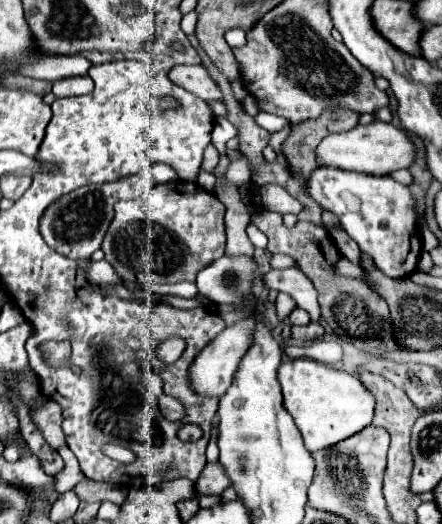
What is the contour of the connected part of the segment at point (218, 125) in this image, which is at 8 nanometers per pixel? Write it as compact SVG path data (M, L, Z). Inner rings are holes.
M216 116L216 122L214 122L214 130L212 130L212 144L216 146L216 150L219 153L226 153L226 142L230 138L234 138L238 134L238 130L234 128L234 124L228 120L228 118L220 118Z

